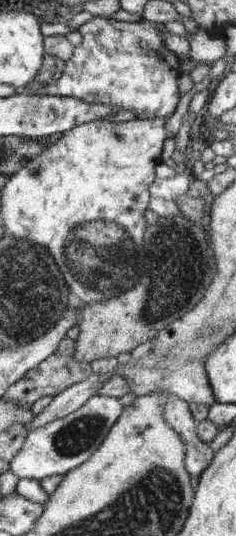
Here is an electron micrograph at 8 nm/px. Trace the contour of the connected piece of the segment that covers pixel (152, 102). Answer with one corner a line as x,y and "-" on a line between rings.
105,17
91,18
91,20
79,26
77,29
81,33
83,40
81,40
81,44
74,46
73,55
71,55
70,59
65,61
66,67
61,72
61,77
58,77
58,79
51,79
47,84
45,84
45,86
43,86
43,89
38,89
35,91
35,95
41,96
43,94
47,94
47,96
65,96
77,98
91,104
111,105
111,107
115,107
115,109
131,111
133,114
137,114
137,117
139,118
149,119
172,116
175,112
175,108
177,108
177,104
179,104
179,100
181,100
181,95
179,95
179,88
177,87
177,80
183,71
181,69
180,58
174,52
171,52
167,46
165,46
165,38
163,38
163,34
161,34
161,27
163,27
163,29
167,29
165,24
157,22
125,22

